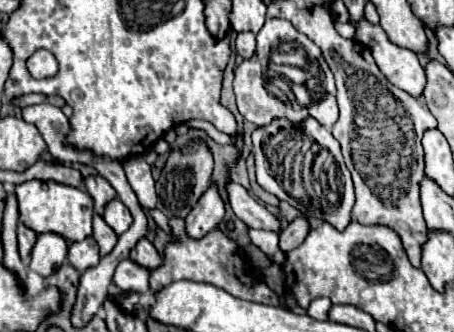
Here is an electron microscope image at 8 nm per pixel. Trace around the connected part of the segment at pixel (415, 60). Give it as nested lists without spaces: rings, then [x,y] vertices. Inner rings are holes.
[[[367,20],[355,26],[357,40],[371,48],[373,58],[379,70],[387,76],[387,80],[405,90],[407,94],[419,98],[427,84],[425,68],[419,62],[419,56],[407,48],[399,48],[387,40],[381,26],[371,26]]]

